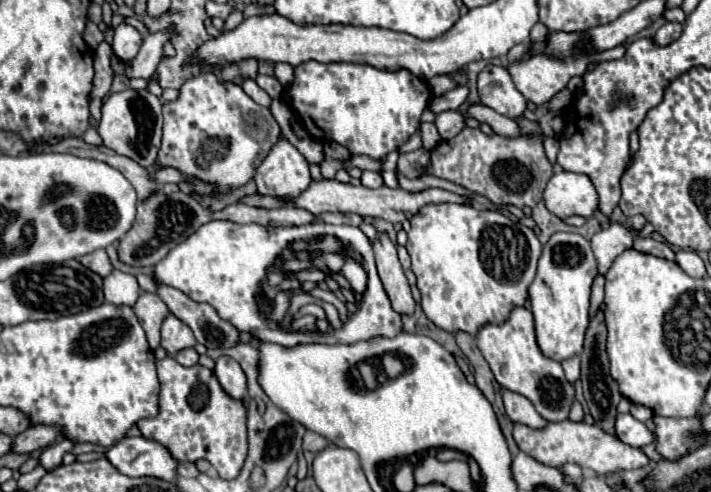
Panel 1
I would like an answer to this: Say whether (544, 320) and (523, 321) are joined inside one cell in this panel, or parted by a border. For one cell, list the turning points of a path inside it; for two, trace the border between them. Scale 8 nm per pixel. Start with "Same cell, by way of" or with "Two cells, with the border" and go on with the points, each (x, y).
Two cells, with the border (530, 310), (533, 313), (537, 344), (539, 345), (541, 352), (543, 352), (545, 356), (548, 356), (549, 358), (552, 358), (553, 360), (562, 363)

